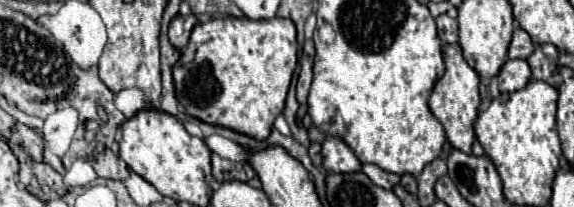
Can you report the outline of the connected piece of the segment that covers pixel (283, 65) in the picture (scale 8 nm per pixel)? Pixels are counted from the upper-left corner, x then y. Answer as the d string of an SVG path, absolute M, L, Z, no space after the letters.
M213 18L207 24L197 24L191 32L191 40L185 52L173 66L175 96L179 104L185 106L185 114L199 122L223 126L255 140L265 140L271 134L275 118L285 108L287 90L297 66L297 48L299 46L295 40L295 24L287 18Z

